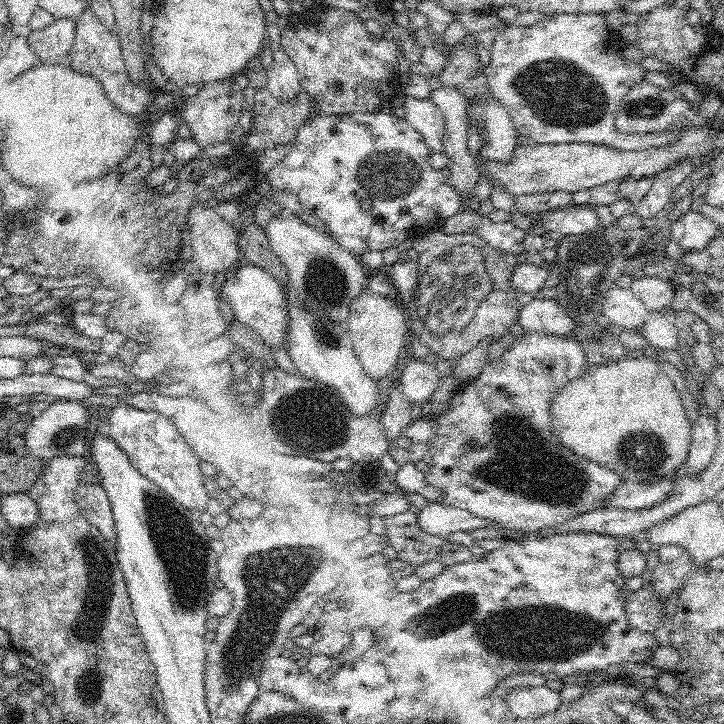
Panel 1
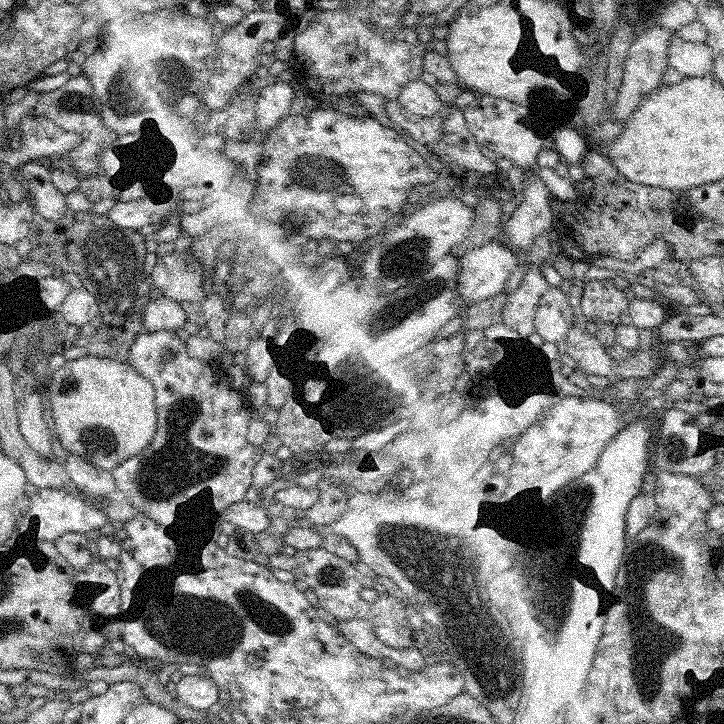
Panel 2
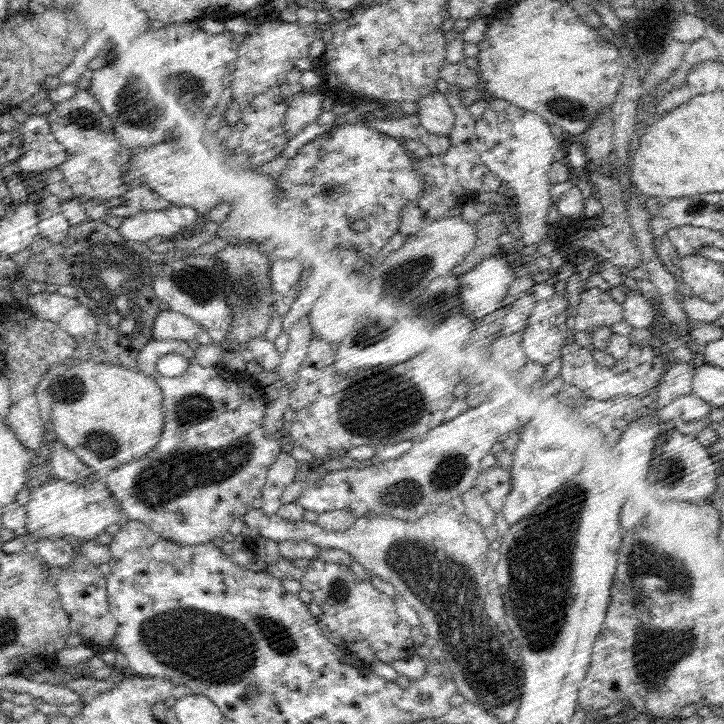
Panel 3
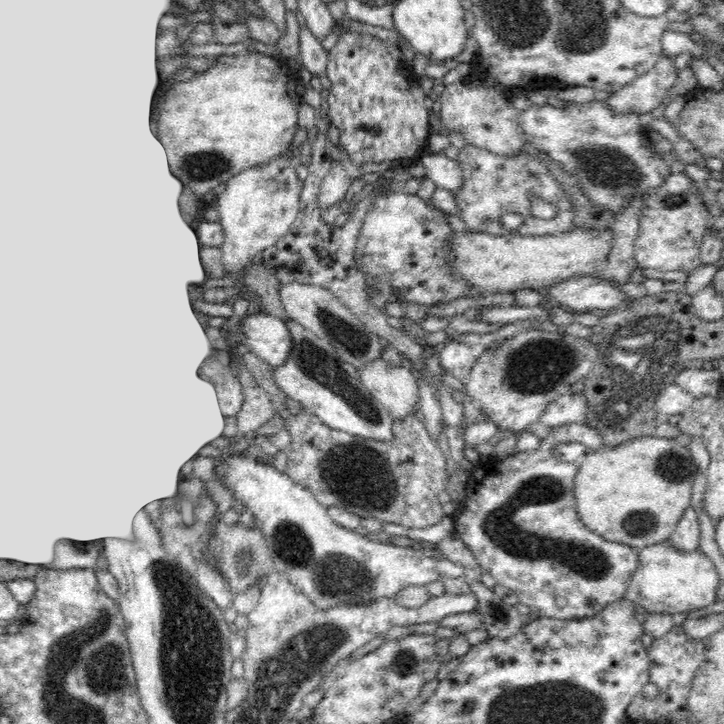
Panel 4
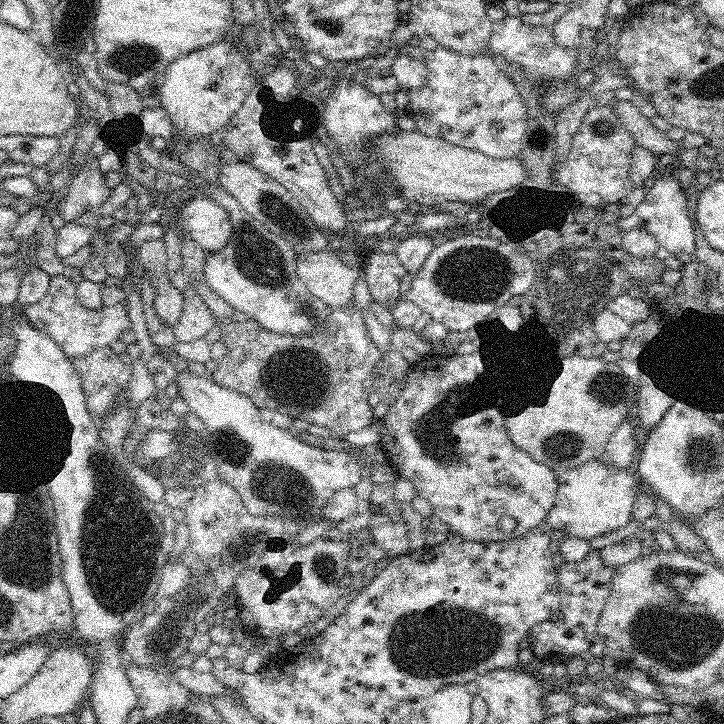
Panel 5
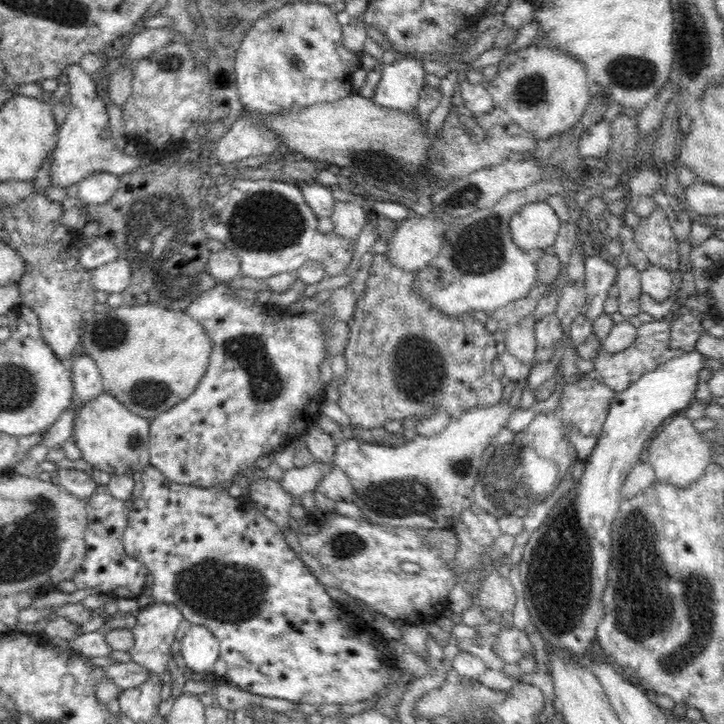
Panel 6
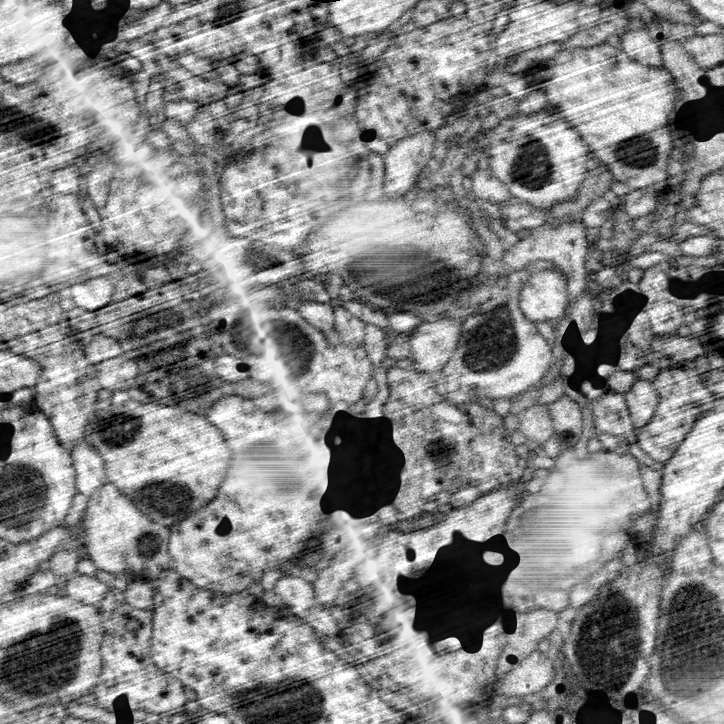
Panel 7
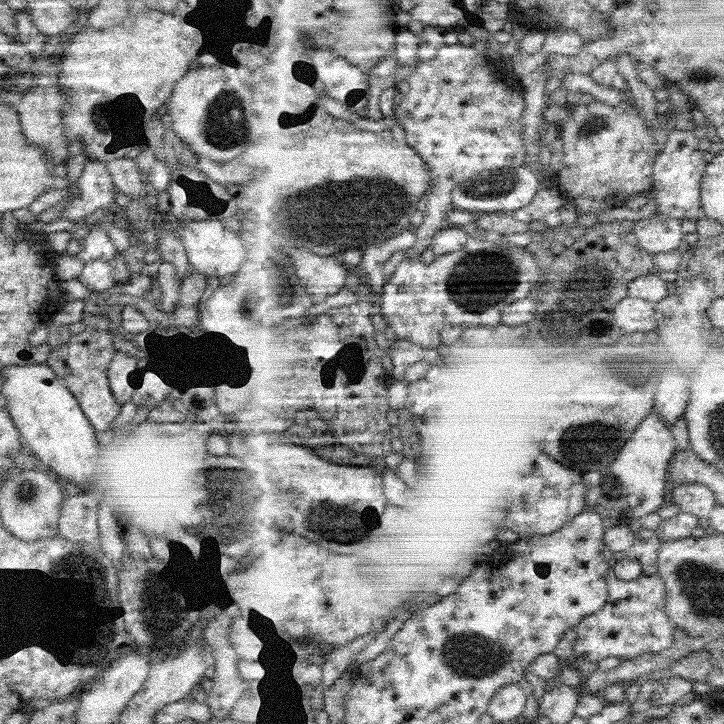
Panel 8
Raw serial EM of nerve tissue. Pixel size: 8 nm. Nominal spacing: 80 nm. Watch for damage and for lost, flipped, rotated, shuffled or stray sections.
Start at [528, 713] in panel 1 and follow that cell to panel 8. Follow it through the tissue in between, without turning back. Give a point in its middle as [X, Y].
[507, 704]

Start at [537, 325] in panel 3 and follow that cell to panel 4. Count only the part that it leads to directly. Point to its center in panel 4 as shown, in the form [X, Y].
[224, 393]

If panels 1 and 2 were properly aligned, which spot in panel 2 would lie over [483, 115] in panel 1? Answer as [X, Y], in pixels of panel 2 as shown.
[216, 108]

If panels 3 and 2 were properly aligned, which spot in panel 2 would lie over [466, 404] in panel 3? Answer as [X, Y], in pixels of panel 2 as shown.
[477, 392]

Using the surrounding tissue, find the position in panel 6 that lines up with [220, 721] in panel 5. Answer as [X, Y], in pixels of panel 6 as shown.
[439, 713]

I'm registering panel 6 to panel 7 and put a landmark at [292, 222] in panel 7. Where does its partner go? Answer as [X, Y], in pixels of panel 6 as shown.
[301, 102]

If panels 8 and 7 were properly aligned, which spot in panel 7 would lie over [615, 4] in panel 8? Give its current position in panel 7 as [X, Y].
[140, 78]

